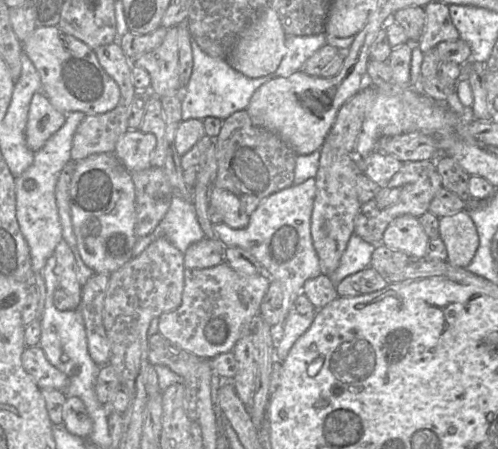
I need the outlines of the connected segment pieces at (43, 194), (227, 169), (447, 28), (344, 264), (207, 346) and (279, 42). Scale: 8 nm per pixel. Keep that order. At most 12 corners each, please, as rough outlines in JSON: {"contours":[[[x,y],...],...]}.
{"contours":[[[86,114],[63,126],[16,178],[16,217],[30,250],[31,286],[46,293],[41,270],[63,240],[55,200]],[[247,110],[223,120],[214,185],[249,215],[294,184],[297,154]],[[449,5],[424,6],[426,21],[417,47],[423,52],[459,39]],[[353,234],[338,268],[335,286],[368,268],[375,246]],[[224,262],[186,269],[158,333],[211,361],[231,352],[269,287]],[[265,7],[226,56],[249,78],[273,73],[286,53],[277,13]]]}

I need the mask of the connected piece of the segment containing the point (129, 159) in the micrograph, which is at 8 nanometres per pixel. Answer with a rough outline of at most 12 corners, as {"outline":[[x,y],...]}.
{"outline":[[129,130],[113,154],[130,172],[150,167],[157,139]]}

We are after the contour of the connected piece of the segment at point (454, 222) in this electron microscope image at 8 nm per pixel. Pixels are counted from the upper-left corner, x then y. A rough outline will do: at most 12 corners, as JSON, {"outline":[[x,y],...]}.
{"outline":[[469,211],[439,218],[446,261],[466,268],[479,246]]}

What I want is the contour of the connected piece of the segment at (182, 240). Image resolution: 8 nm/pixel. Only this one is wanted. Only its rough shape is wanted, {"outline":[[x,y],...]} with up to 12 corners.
{"outline":[[174,195],[132,258],[161,237],[182,253],[205,237],[193,204]]}

